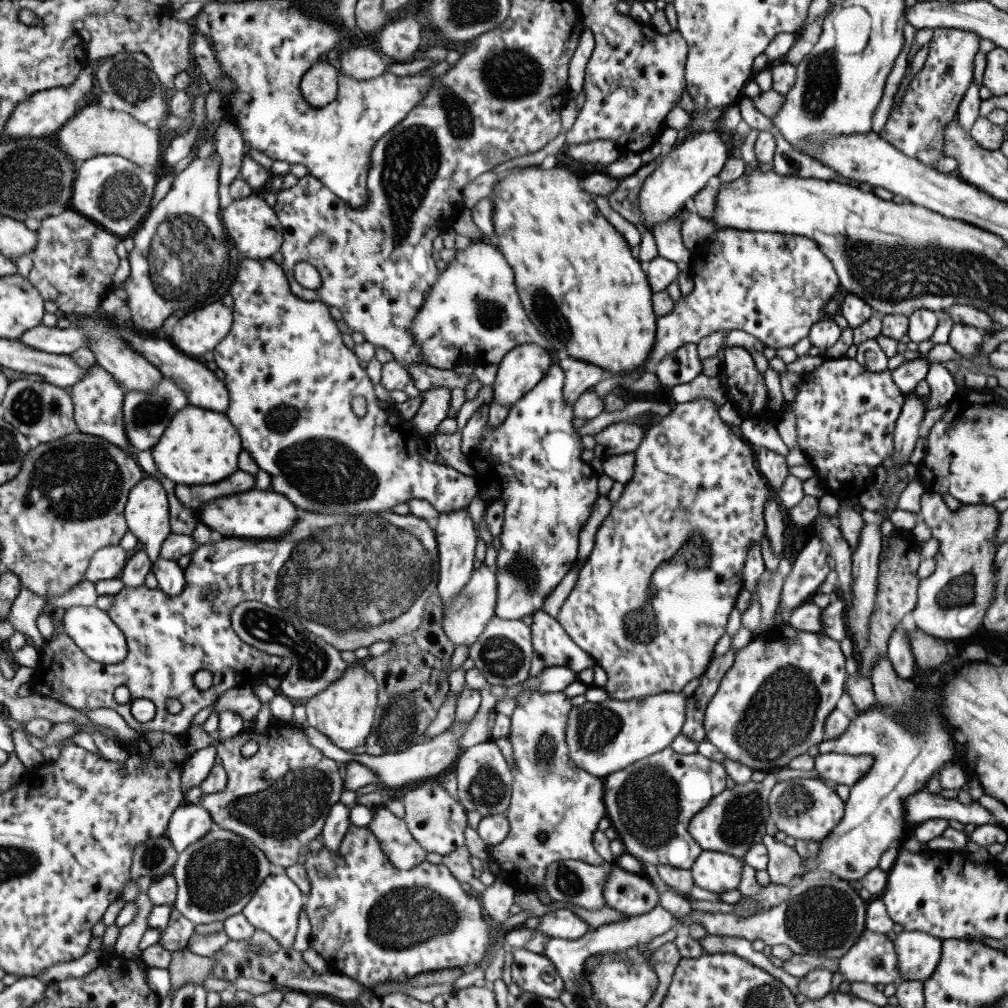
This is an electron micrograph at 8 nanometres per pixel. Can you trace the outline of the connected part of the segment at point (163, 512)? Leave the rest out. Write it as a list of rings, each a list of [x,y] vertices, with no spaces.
[[[146,476],[142,482],[131,489],[126,504],[126,519],[130,532],[139,540],[139,547],[145,549],[154,564],[160,558],[163,545],[172,533],[170,500],[167,500],[167,490],[157,478]]]

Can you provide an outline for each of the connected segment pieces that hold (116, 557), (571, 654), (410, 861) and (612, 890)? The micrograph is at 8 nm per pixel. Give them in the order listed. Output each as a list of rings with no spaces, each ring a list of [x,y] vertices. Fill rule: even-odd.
[[[111,545],[98,550],[92,558],[90,569],[87,571],[86,580],[99,582],[120,578],[131,553],[119,545]]]
[[[541,609],[531,616],[530,641],[533,652],[527,678],[535,678],[548,666],[564,666],[576,674],[596,665],[595,661],[565,634],[556,618]]]
[[[383,806],[372,809],[372,818],[367,829],[371,830],[395,868],[409,870],[425,860],[426,852],[413,840],[405,822]]]
[[[614,862],[609,864],[608,870],[610,873],[606,876],[602,890],[604,904],[607,907],[632,917],[645,914],[655,906],[658,895],[648,878],[642,874],[628,873]]]

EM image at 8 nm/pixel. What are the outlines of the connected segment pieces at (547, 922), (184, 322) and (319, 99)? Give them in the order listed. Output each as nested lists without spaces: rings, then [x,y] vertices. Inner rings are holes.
[[[544,913],[539,918],[539,925],[537,925],[535,930],[553,938],[575,940],[590,930],[585,921],[577,915],[573,916],[573,914]]]
[[[215,301],[198,310],[199,312],[193,312],[191,316],[181,317],[181,320],[176,322],[175,330],[169,339],[176,349],[192,357],[214,352],[215,348],[227,339],[234,328],[234,309],[227,308],[223,302]]]
[[[315,63],[307,70],[302,80],[302,93],[306,101],[313,107],[325,107],[335,98],[337,88],[337,70],[329,64]]]

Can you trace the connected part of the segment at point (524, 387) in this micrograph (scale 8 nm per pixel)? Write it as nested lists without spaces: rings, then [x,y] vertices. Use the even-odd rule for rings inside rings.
[[[527,343],[508,350],[499,361],[491,384],[492,401],[509,407],[543,378],[554,361],[546,346]]]

